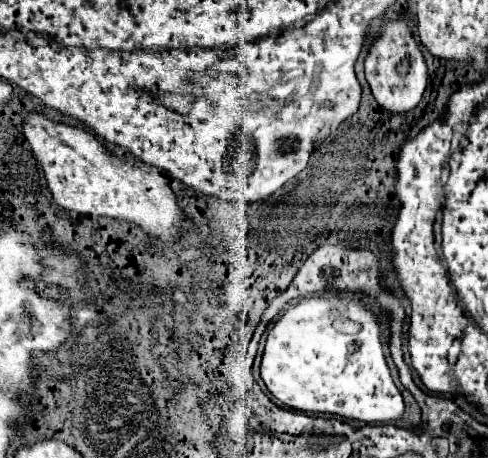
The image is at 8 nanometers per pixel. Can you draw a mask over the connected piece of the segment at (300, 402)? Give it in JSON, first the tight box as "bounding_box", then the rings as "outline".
{"bounding_box":[260,291,404,424],"outline":[[[324,291],[320,295],[304,297],[296,305],[288,307],[268,331],[260,373],[268,391],[290,409],[358,419],[367,424],[398,421],[404,413],[402,395],[394,385],[390,369],[386,365],[380,319],[360,299],[354,299],[352,293]]]}

